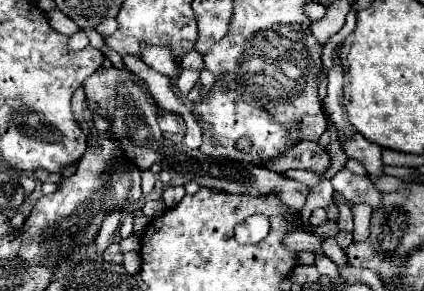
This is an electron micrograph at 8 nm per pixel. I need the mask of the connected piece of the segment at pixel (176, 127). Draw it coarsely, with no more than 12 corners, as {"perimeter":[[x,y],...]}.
{"perimeter":[[160,115],[162,131],[180,133],[180,115]]}

